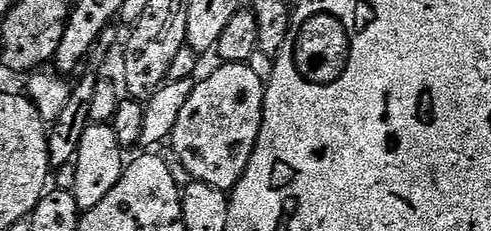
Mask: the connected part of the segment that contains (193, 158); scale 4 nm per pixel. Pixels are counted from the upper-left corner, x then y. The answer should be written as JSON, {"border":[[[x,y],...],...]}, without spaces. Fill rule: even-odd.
{"border":[[[226,63],[219,71],[212,72],[203,83],[195,82],[194,92],[188,97],[187,104],[181,110],[172,136],[174,151],[178,154],[183,169],[190,174],[191,180],[207,183],[230,193],[248,169],[262,128],[262,111],[266,108],[267,89],[264,79],[261,79],[252,68],[253,66],[245,63]]]}

